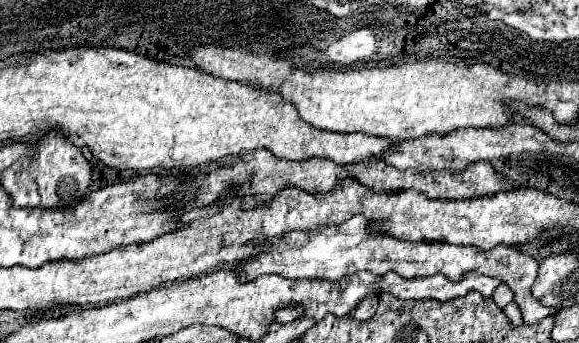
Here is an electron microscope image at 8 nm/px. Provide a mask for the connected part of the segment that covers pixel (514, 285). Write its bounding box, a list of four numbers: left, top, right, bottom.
[236,216,559,324]

